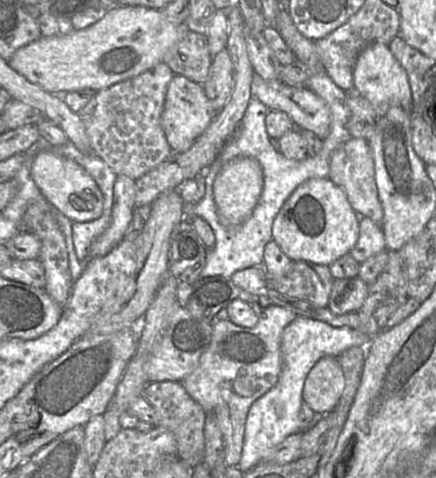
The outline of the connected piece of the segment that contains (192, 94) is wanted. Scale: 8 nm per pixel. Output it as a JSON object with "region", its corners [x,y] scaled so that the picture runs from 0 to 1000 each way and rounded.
{"region":[[[399,157],[378,203],[369,264],[399,320],[429,316],[443,297],[470,274],[495,243],[484,211],[475,205],[466,180],[420,157]]]}

